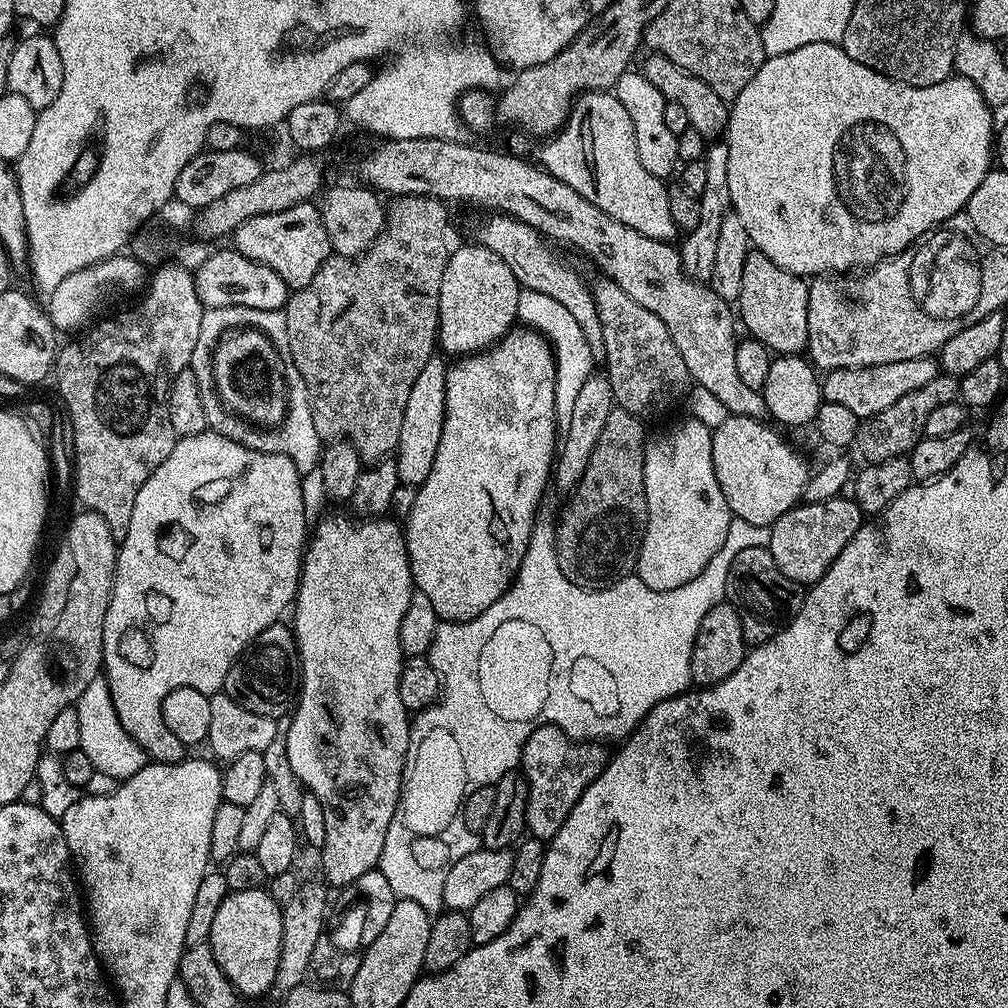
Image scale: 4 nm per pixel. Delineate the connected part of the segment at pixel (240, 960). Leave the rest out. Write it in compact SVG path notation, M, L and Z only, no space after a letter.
M264 888L229 892L222 902L206 942L212 947L214 958L218 958L222 974L230 978L241 997L272 992L285 923L281 905Z

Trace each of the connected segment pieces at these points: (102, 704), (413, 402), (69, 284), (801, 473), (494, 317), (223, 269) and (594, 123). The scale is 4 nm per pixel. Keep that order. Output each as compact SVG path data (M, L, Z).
M98 678L90 682L90 686L82 690L74 706L78 710L78 727L82 734L79 747L86 754L86 758L94 762L101 777L109 776L116 780L112 782L123 782L138 774L138 770L142 770L149 763L150 757L144 753L142 746L138 746L138 742L134 742L132 735L124 729L124 723L118 718L107 679Z
M433 354L426 366L422 368L410 390L409 401L406 402L402 429L399 435L399 446L394 453L396 469L403 485L419 487L430 474L434 457L437 454L438 442L441 441L442 422L445 418L445 366L441 355Z
M117 254L111 256L109 260L99 260L96 264L70 274L70 278L62 278L62 282L58 282L58 286L54 286L47 293L46 311L50 322L60 334L76 331L79 333L87 329L93 323L92 315L103 304L108 304L119 296L128 296L131 292L139 293L145 287L146 272L144 276L144 271L146 271L145 265L133 255Z
M731 414L723 418L725 420L720 425L715 425L712 433L712 457L714 474L718 478L718 486L722 486L728 509L735 519L771 526L775 520L782 518L782 514L801 503L804 488L808 485L810 467L802 457L796 456L795 450L775 432L775 427L767 428L764 420Z
M471 242L457 252L455 249L448 257L446 270L442 270L439 351L449 352L452 358L463 358L491 348L517 323L521 291L521 284L510 267L494 250L488 250L477 242Z
M231 247L221 252L209 251L208 257L200 268L195 269L198 298L205 308L221 308L222 306L246 306L258 310L280 310L288 303L290 289L288 284L270 266L262 266L258 262L248 260Z
M611 91L583 93L573 103L563 128L545 144L548 145L540 152L539 163L551 176L566 182L566 186L596 204L610 218L630 226L630 230L638 230L646 238L675 241L678 229L670 215L668 184L654 178L638 162L630 114Z

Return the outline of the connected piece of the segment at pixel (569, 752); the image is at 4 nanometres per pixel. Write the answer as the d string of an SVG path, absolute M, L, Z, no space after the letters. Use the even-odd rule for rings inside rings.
M543 724L530 738L526 738L520 755L519 767L528 784L528 801L524 827L533 840L553 840L566 822L570 810L582 798L582 794L602 774L608 765L610 752L603 743L581 742L567 736L553 724Z

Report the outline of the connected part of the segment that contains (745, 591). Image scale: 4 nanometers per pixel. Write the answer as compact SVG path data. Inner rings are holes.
M767 548L742 550L730 562L730 578L726 578L726 600L742 622L744 643L748 646L764 644L783 630L804 605L805 589L796 584L782 570Z

